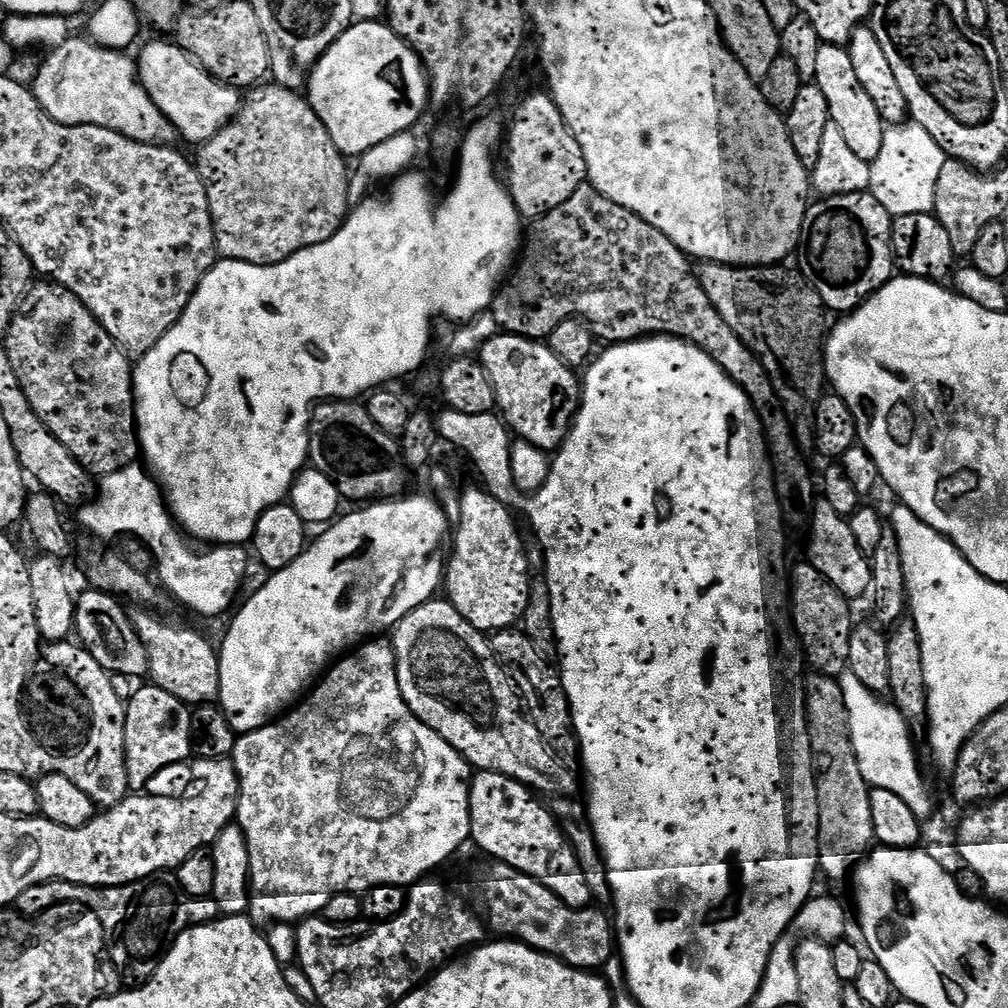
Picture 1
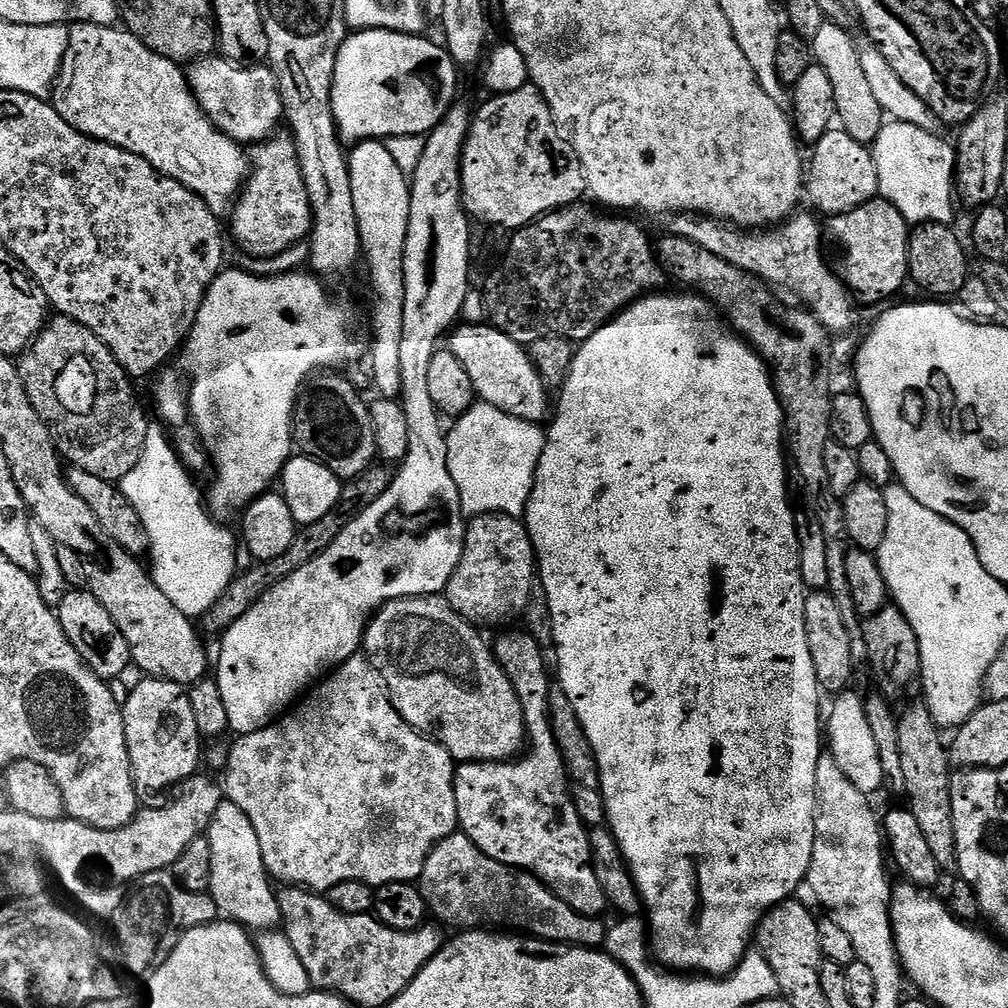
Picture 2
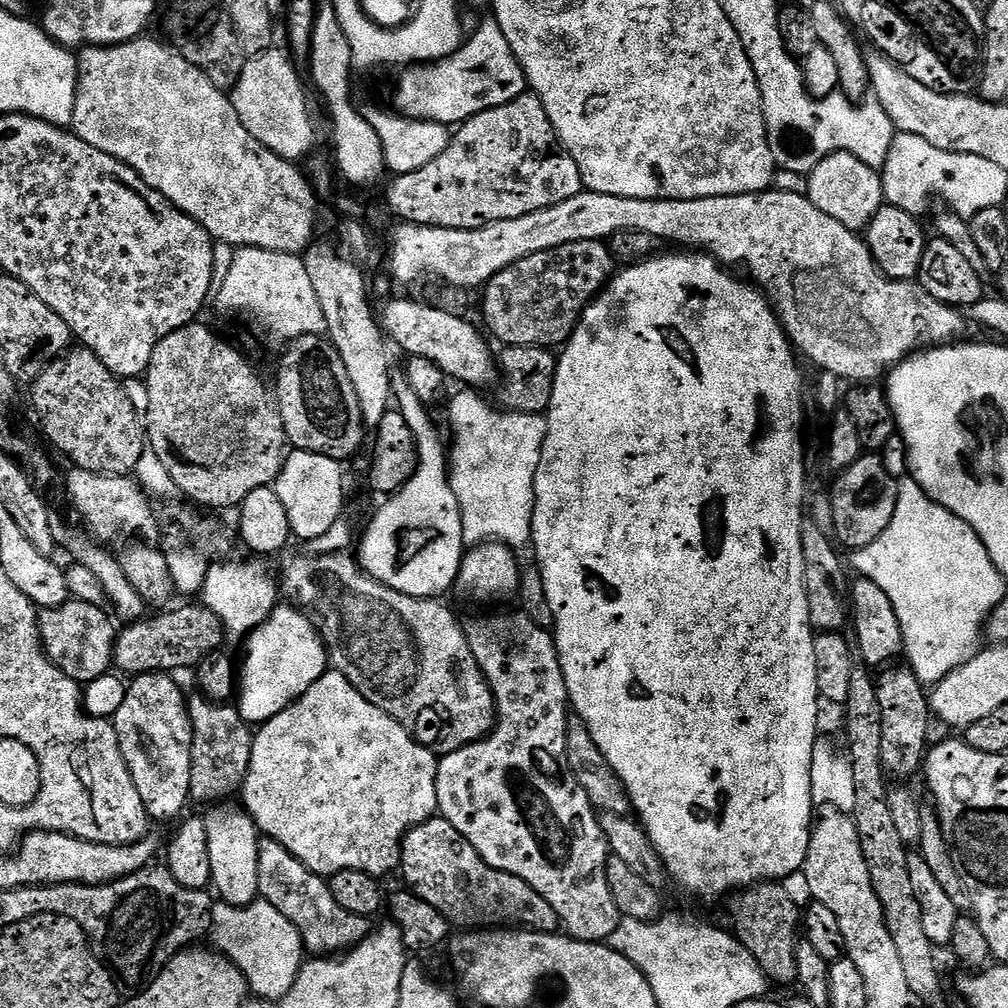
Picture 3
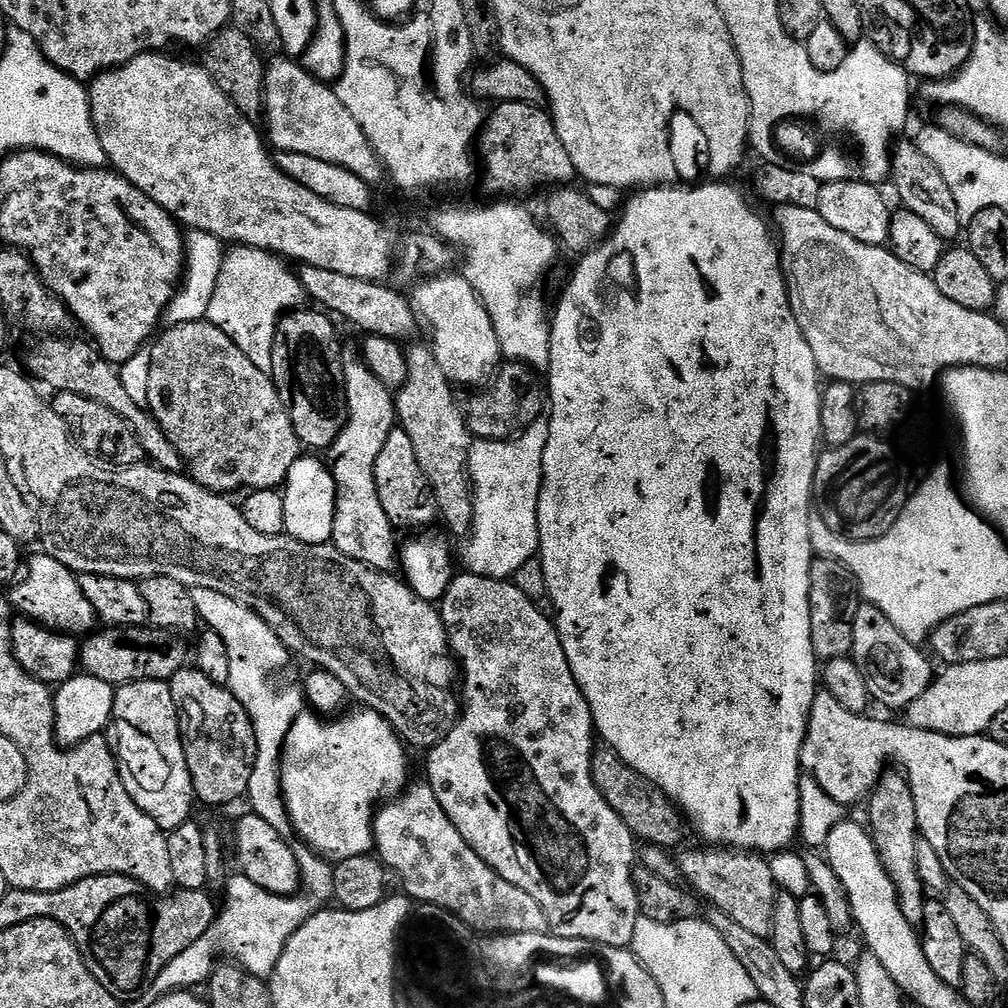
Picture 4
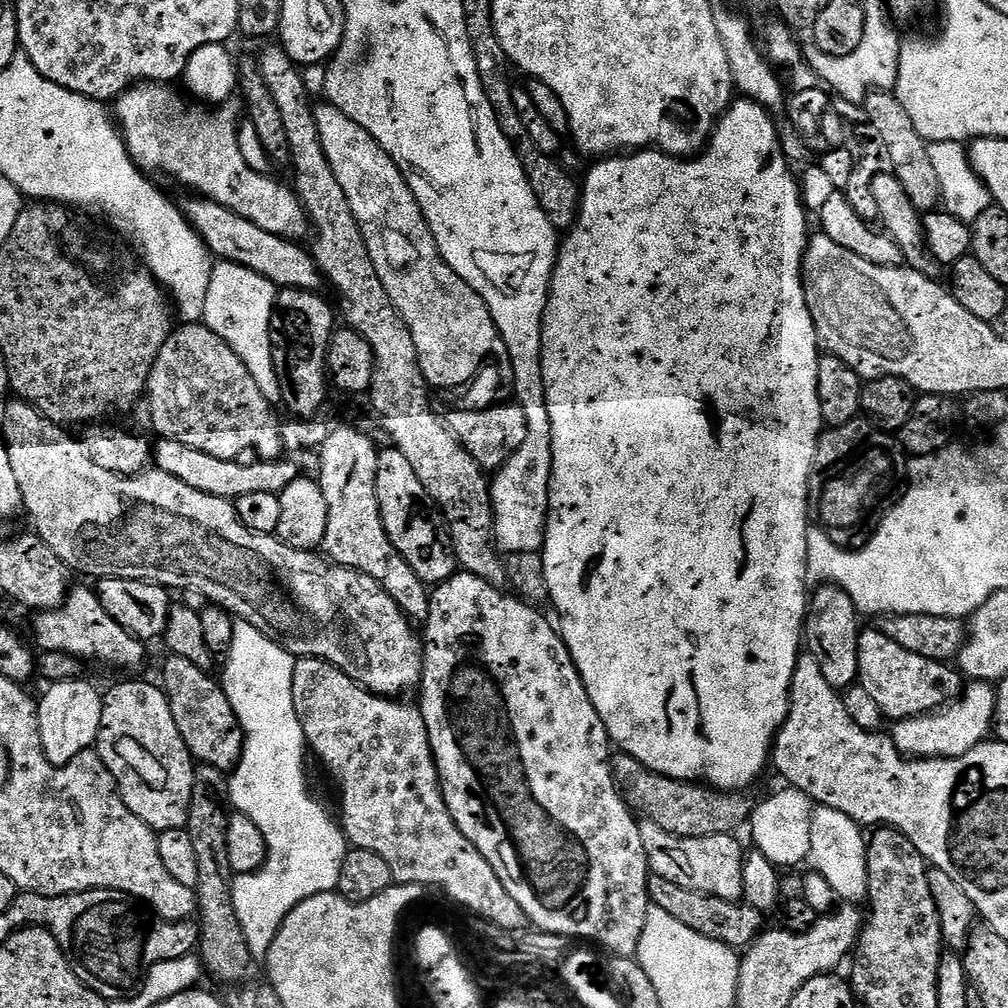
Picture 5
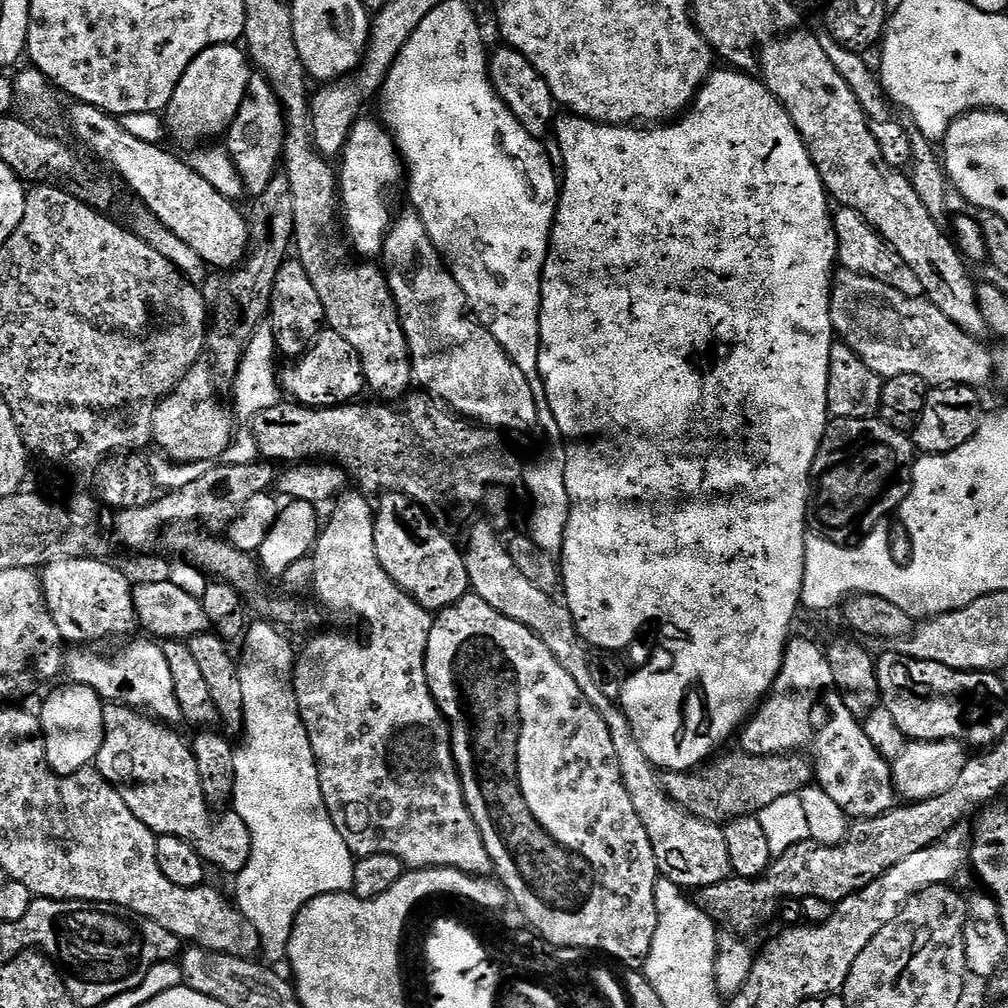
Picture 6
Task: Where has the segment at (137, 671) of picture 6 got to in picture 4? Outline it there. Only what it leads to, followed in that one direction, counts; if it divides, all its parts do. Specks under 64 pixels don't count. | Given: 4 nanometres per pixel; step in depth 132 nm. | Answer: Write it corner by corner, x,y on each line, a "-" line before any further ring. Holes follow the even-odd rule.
39,555
32,556
29,560
27,557
26,575
11,585
10,603
13,609
21,617
35,620
43,628
50,628
54,632
67,632
69,636
77,638
91,633
97,627
98,619
94,607
86,600
86,595
79,586
79,575
62,566
62,562
52,556

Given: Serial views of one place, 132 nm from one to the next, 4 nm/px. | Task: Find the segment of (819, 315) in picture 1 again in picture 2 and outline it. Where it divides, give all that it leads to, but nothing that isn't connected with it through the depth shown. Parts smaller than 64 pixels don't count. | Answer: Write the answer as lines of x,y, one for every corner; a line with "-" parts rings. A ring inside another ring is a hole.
667,234
661,235
662,238
658,239
654,244
654,251
656,254
656,261
662,266
665,277
669,281
677,280
680,284
685,284
685,289
691,290
693,293
699,294
720,313
721,317
730,325
733,333
739,334
750,345
753,352
768,365
770,369
770,375
772,383
776,386
776,397
780,399
780,405
784,407
784,431
786,433
786,452
790,457
791,467
800,475
800,480
804,483
804,496
808,499
808,508
810,511
811,519
818,522
818,526
822,526
822,535
826,542
826,567
830,570
830,578
828,579
827,591
831,592
832,597
838,602
838,610
842,610
842,622
846,626
846,630
850,636
850,650
852,651
852,659
856,662
867,661
868,655
866,654
866,638
864,637
864,630
862,627
861,617
856,615
856,607
854,606
854,598
850,594
850,581
846,578
846,558
848,557
848,550
850,547
850,541
848,538
848,531
846,530
846,518
844,517
844,506
841,497
833,494
830,490
830,481
828,481
828,475
826,475
826,466
823,462
823,453
826,450
828,441
832,434
832,423
830,422
830,410
832,409
832,398
834,395
834,387
832,388
832,340
827,328
822,326
822,322
818,322
818,318
813,316
811,312
805,310
803,307
795,306
796,308
787,308
784,304
779,304
776,301
777,293
773,291
769,285
765,284
763,280
759,280
756,276
751,276
744,270
738,270
736,266
730,266
730,262
726,262
726,258
718,258
718,254
710,254
710,250
705,250
703,246
698,246
698,242
690,242
686,238
681,236
670,236

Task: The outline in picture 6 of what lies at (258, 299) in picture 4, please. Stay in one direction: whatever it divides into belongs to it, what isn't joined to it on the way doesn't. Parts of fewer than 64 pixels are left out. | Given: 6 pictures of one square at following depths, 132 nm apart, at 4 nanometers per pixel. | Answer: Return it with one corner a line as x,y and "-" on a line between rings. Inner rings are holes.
262,322
248,340
248,344
244,348
243,358
239,364
239,370
232,380
232,383
234,383
232,413
238,427
231,446
221,456
221,463
226,465
250,465
259,461
261,455
260,451
257,450
257,442
253,437
251,424
254,417
260,414
262,410
268,410
271,406
281,403
282,389
278,379
278,368
275,368
273,364
273,360
274,358
277,359
277,356
276,339
273,336
272,325
268,322

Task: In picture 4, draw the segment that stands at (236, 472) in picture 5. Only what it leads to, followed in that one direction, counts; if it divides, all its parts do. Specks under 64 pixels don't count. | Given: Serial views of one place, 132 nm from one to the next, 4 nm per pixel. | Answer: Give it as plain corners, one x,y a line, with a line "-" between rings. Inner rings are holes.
45,335
36,340
38,342
28,356
27,375
41,385
43,385
42,383
49,384
53,393
73,392
90,402
98,402
102,406
114,410
114,414
118,414
118,418
122,418
128,423
132,433
140,439
145,457
155,467
161,468
164,472
183,473
186,465
178,454
174,442
170,442
170,438
166,438
162,426
158,426
152,413
147,408
140,408
138,402
133,402
130,394
126,394
117,365
104,359
87,339
84,339
85,341
62,339
66,338
61,338
59,335

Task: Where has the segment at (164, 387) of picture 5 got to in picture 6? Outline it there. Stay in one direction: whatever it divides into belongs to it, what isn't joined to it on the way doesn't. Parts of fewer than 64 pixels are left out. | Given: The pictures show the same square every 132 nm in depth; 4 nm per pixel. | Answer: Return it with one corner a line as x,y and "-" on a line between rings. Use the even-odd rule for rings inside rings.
195,366
185,375
175,389
165,397
154,410
152,439
155,447
158,446
172,460
181,460
184,464
200,464
205,462
216,462
234,439
234,417
233,413
226,407
222,401
216,397
216,388
212,385
214,376
211,371
208,372
203,366

